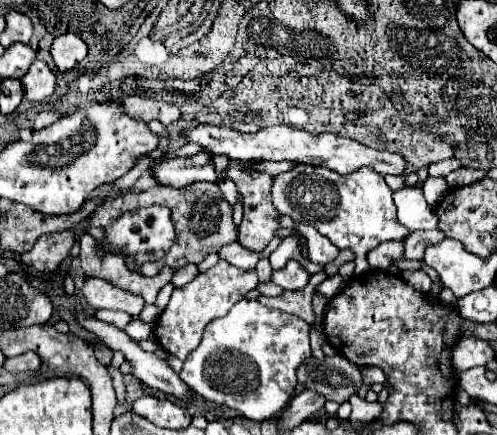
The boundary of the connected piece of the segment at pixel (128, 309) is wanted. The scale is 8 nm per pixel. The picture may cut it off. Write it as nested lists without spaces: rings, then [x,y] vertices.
[[[85,277],[81,291],[83,291],[83,299],[93,309],[125,311],[125,313],[137,317],[137,313],[145,305],[139,295],[133,295],[133,293],[127,293],[123,289],[117,289],[109,281],[97,279],[97,277]]]

